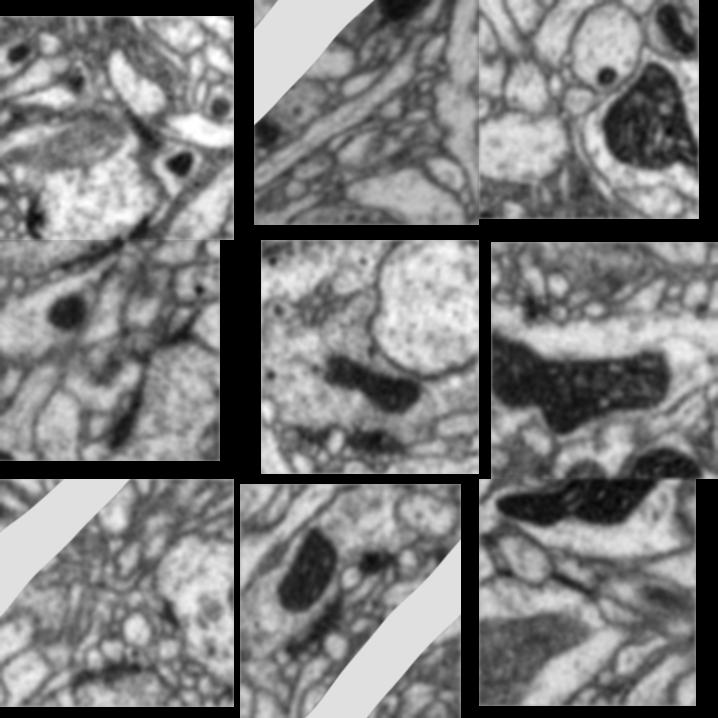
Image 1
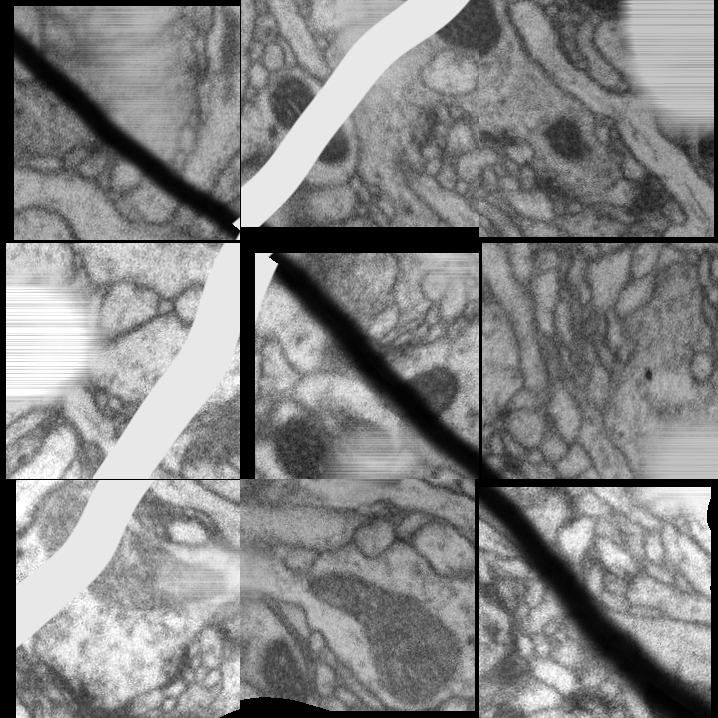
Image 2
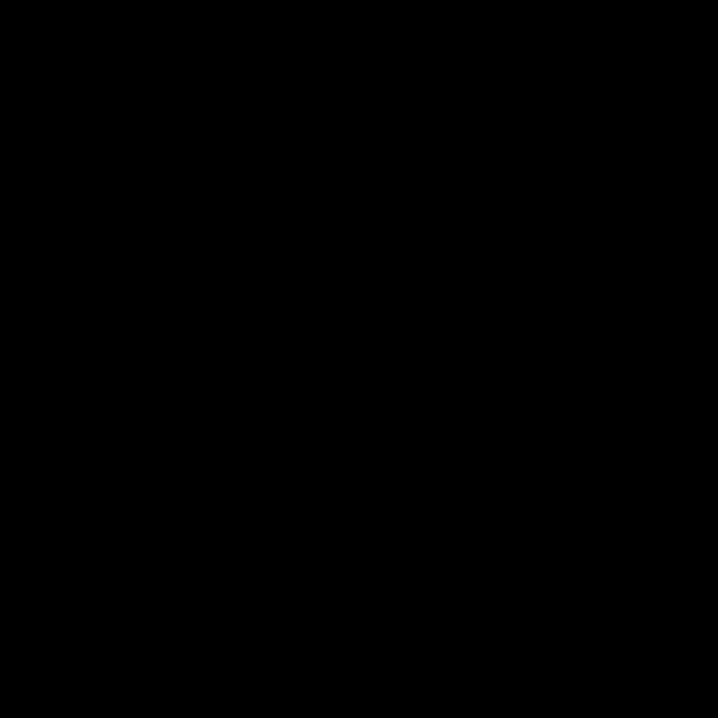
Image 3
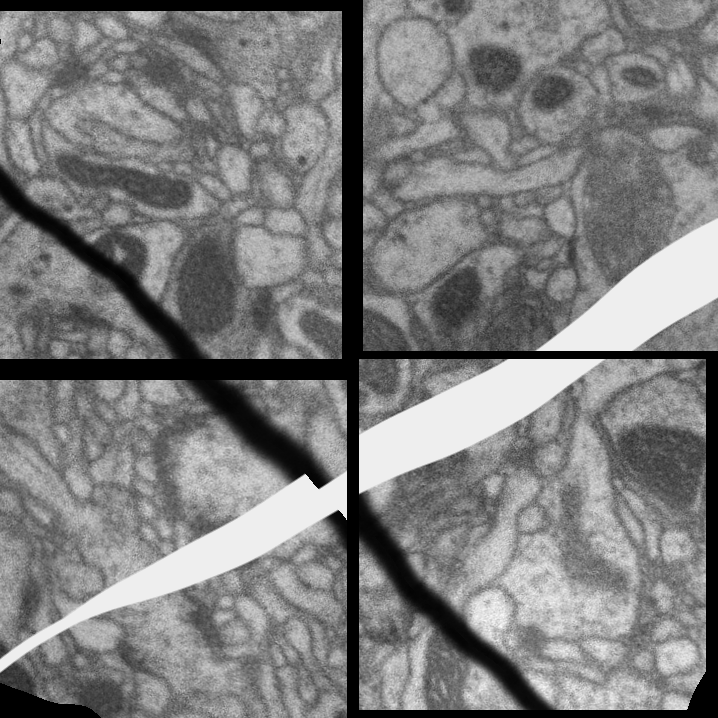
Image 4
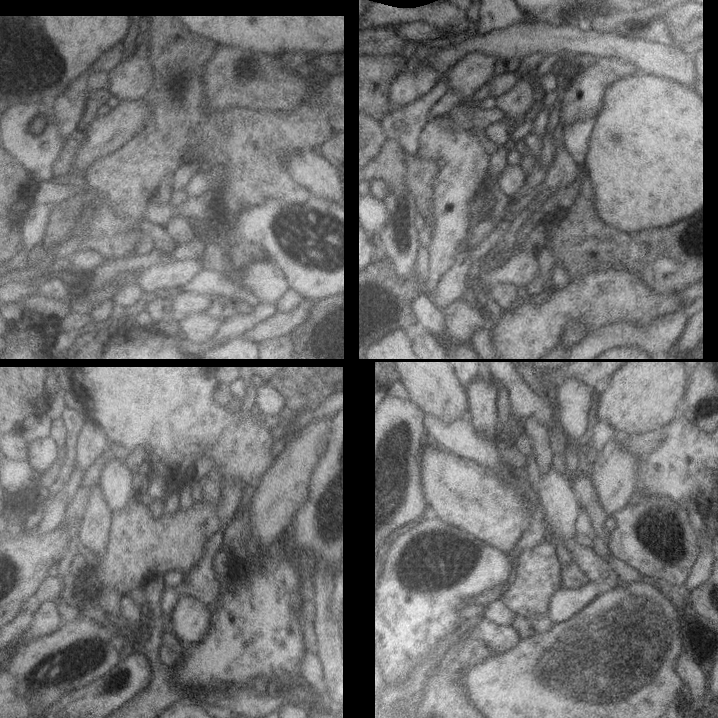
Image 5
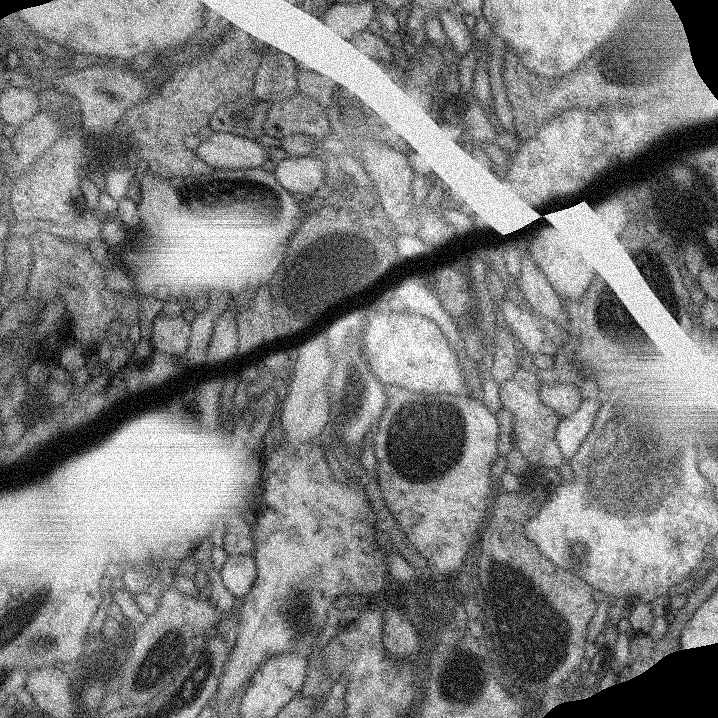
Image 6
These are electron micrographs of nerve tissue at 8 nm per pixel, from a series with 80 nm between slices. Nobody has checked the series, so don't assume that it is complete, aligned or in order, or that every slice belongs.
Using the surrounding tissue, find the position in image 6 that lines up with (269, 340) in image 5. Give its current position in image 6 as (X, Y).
(241, 322)

